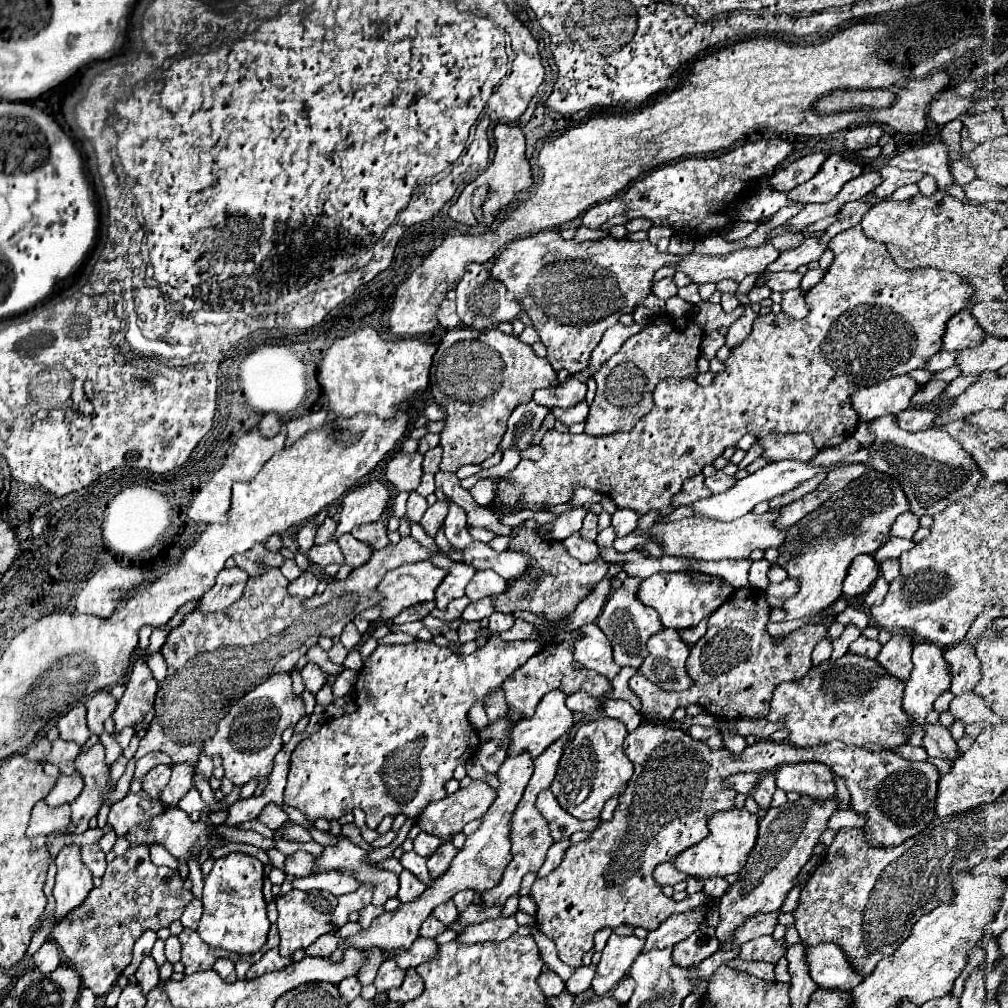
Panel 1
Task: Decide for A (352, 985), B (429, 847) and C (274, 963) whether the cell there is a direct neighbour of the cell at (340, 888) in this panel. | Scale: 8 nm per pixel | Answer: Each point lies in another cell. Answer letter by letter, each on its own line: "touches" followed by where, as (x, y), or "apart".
A: apart
B: apart
C: apart

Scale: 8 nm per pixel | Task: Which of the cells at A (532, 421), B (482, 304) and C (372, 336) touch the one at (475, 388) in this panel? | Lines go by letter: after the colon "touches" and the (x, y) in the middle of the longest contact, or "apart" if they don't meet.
A: touches (509, 417)
B: touches (478, 329)
C: touches (430, 365)

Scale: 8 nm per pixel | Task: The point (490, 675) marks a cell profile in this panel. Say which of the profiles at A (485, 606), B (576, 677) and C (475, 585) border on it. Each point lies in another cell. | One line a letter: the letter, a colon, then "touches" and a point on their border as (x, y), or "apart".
A: apart
B: touches (522, 664)
C: apart

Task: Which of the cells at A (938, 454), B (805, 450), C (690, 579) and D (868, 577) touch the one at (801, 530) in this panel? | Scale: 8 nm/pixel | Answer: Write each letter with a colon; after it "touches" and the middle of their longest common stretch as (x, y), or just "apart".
A: touches (897, 480)
B: apart
C: apart
D: touches (849, 567)

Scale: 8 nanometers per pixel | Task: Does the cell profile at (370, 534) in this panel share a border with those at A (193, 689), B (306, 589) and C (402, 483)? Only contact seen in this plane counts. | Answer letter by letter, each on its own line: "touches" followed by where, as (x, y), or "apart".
A: touches (381, 547)
B: apart
C: apart

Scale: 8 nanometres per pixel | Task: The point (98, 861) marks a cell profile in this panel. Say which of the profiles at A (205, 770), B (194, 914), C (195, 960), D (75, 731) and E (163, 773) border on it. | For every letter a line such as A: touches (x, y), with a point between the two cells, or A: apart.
A: apart
B: apart
C: apart
D: apart
E: apart

